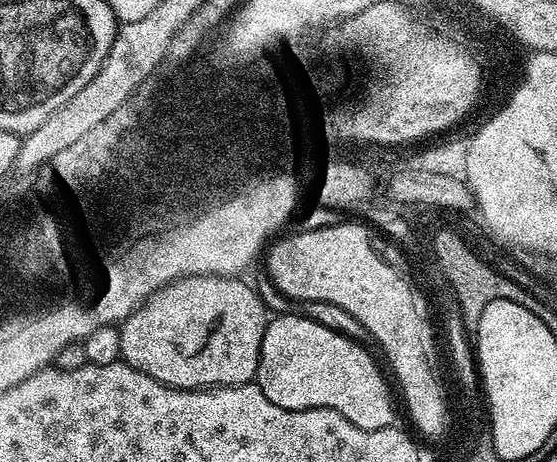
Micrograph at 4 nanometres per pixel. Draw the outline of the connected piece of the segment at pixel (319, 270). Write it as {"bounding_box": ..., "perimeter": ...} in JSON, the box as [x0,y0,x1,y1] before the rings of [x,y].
{"bounding_box":[268,220,443,440],"perimeter":[[[342,220],[336,226],[295,233],[269,247],[268,277],[293,300],[324,301],[354,316],[386,353],[389,373],[392,378],[394,373],[393,381],[396,386],[398,381],[402,389],[402,398],[415,428],[430,440],[436,440],[443,424],[442,395],[436,392],[430,374],[426,322],[406,283],[399,282],[387,269],[388,264],[375,243],[370,243],[369,232],[358,222]]]}

